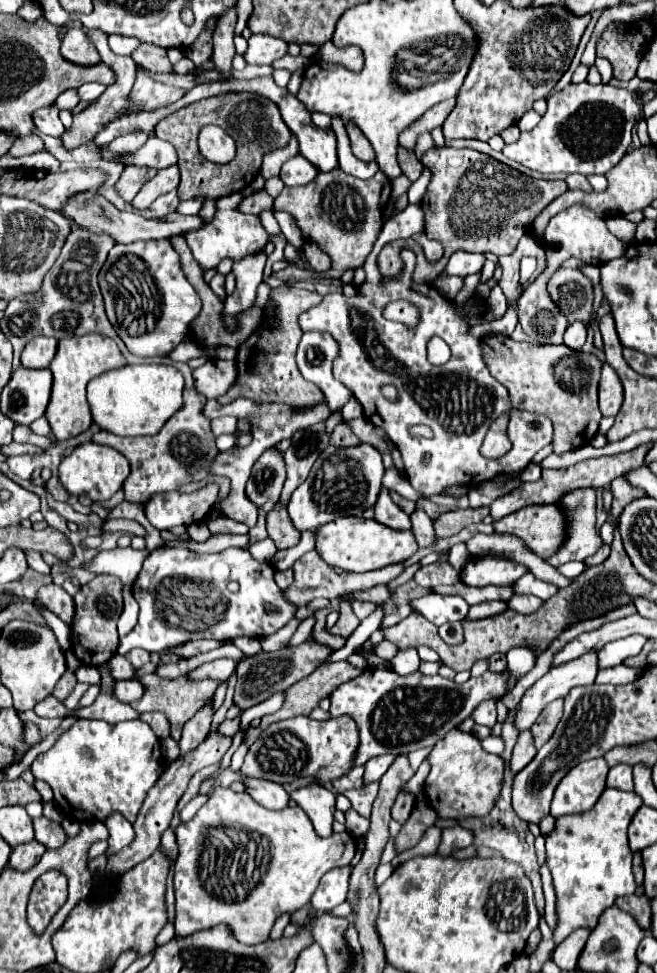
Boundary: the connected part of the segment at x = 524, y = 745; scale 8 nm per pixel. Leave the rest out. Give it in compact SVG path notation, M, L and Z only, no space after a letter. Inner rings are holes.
M530 730L522 731L520 737L518 737L518 743L514 747L514 753L512 753L512 761L510 761L512 773L517 774L522 771L536 754L537 750L534 746L534 739Z

